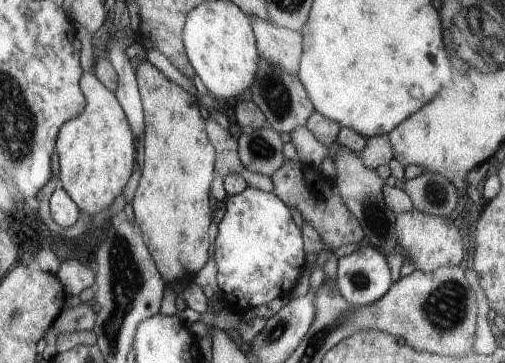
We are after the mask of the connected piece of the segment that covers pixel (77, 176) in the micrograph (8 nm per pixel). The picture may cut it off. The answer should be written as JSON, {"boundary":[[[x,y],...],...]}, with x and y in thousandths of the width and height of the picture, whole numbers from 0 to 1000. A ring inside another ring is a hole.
{"boundary":[[[162,196],[154,234],[168,273],[166,300],[119,347],[107,413],[119,457],[117,518],[133,529],[160,584],[184,595],[240,537],[259,485],[269,399],[226,256],[216,253],[180,196]]]}

